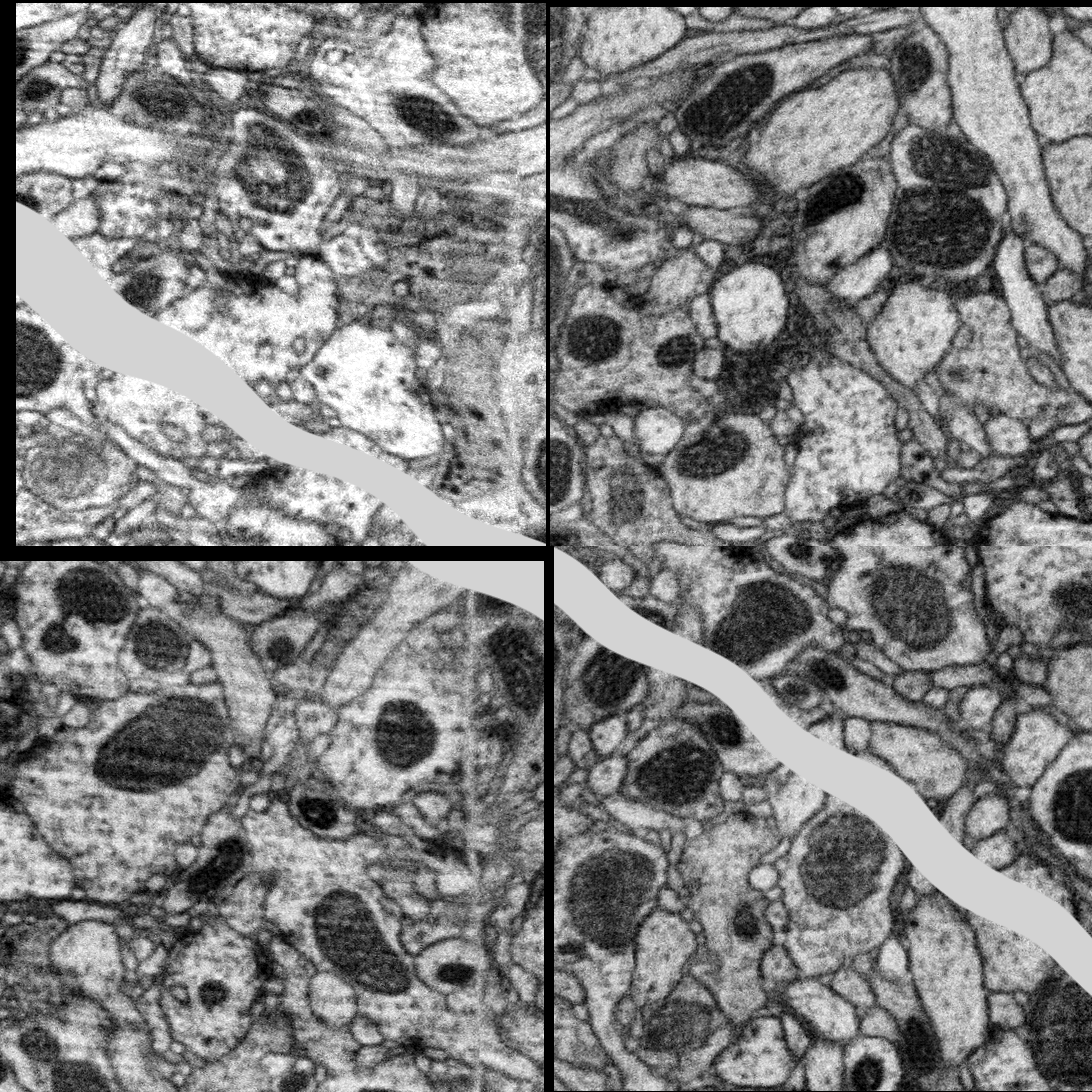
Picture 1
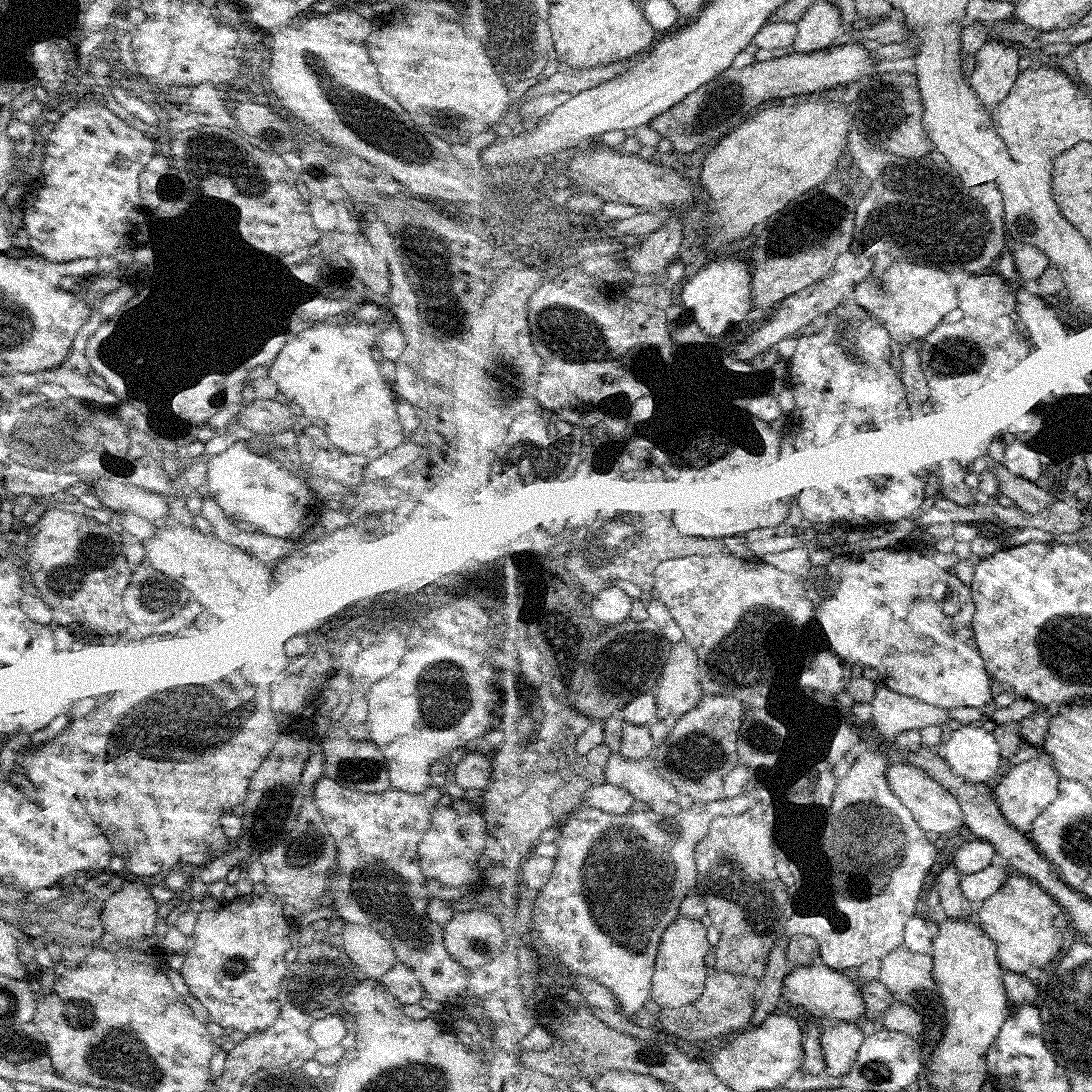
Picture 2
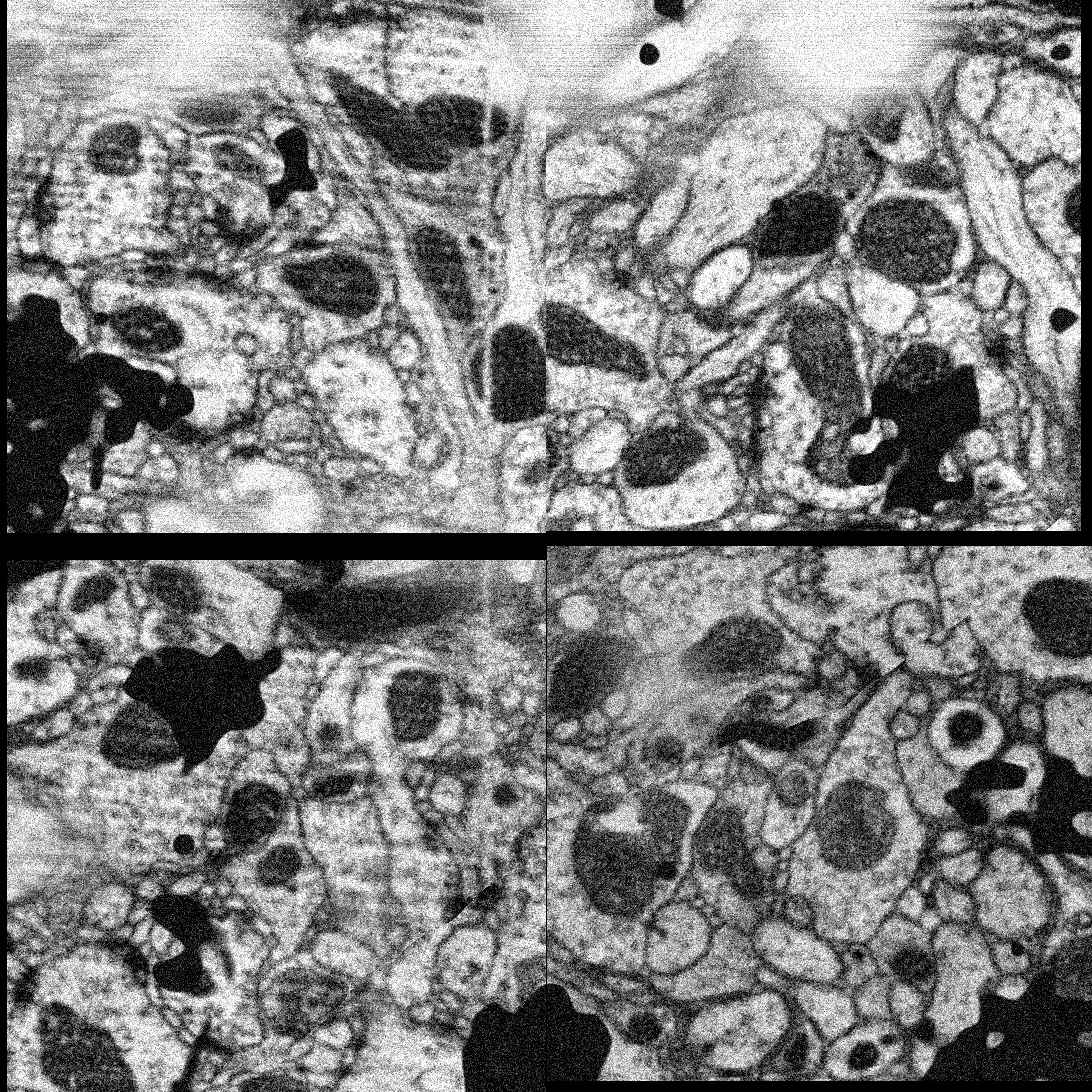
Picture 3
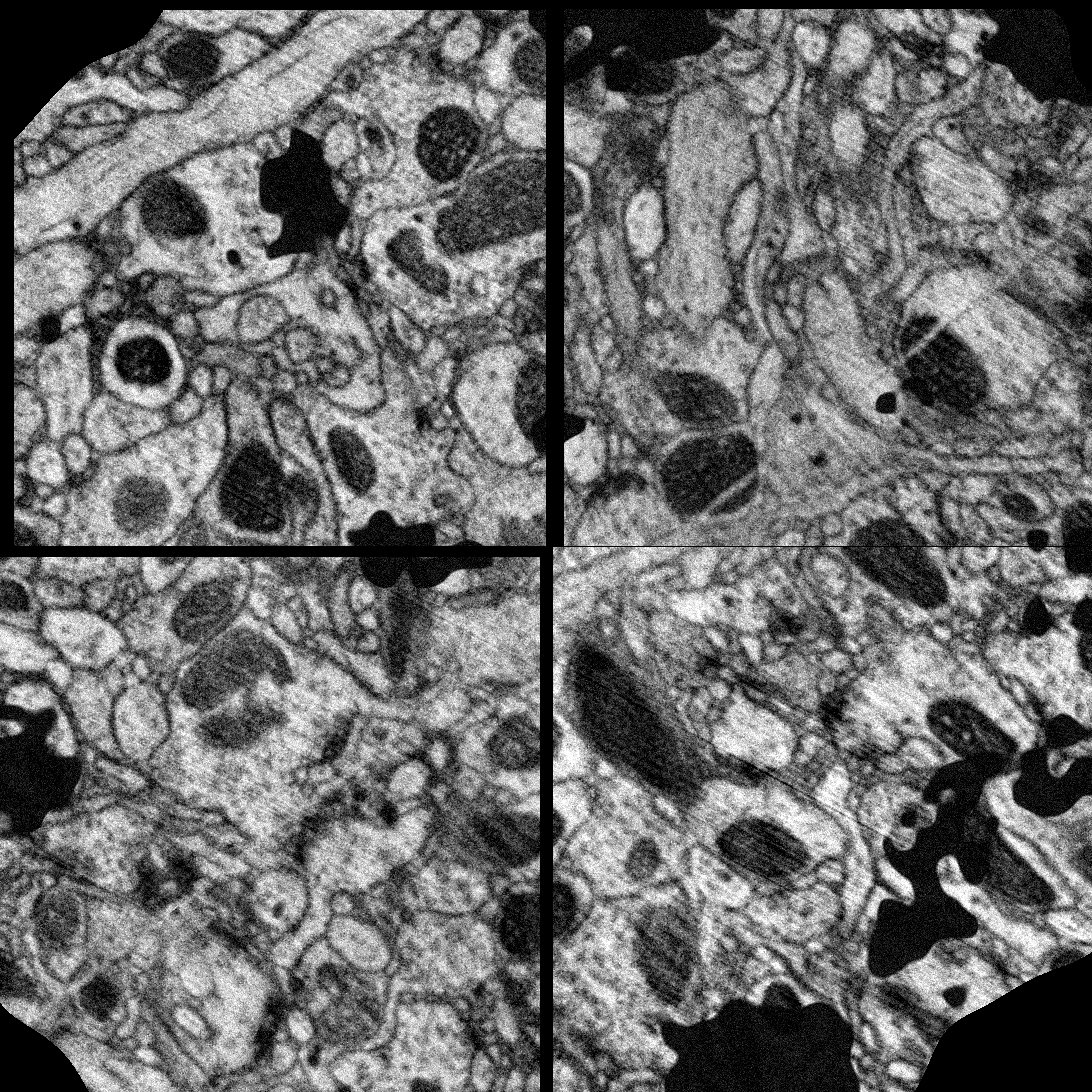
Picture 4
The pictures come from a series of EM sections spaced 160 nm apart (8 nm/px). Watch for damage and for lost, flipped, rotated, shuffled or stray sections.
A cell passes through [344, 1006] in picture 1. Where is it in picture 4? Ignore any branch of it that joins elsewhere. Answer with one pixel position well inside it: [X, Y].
[364, 946]

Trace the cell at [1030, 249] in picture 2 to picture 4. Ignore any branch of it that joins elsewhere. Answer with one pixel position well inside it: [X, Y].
[461, 40]

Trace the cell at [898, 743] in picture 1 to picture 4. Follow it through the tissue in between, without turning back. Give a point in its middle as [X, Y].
[108, 423]

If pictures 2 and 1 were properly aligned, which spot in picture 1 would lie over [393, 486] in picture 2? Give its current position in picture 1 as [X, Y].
[439, 489]

